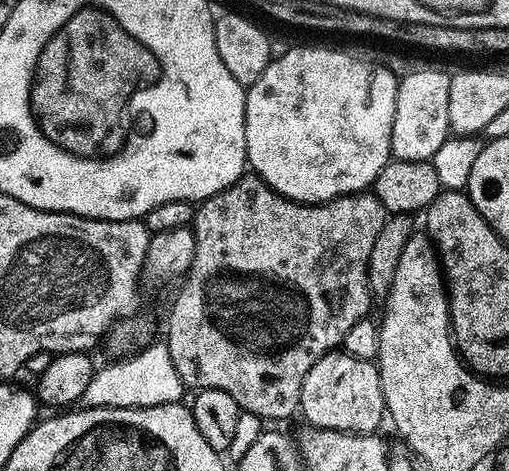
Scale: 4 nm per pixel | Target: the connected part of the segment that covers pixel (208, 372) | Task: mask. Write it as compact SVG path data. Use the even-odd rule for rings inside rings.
M244 177L234 186L225 188L221 194L202 200L195 213L193 230L196 236L201 237L206 250L212 256L219 256L223 260L225 265L223 276L227 279L225 286L219 290L212 290L206 298L210 318L208 327L203 329L202 338L199 338L198 343L198 368L203 387L212 387L229 393L229 397L233 397L233 401L237 401L239 408L258 415L263 421L287 419L291 414L296 414L299 411L301 385L305 385L305 373L309 373L309 369L313 369L313 365L317 365L317 361L321 361L321 357L332 354L342 344L345 333L349 333L349 329L353 329L353 325L357 325L357 321L370 312L367 310L370 309L371 303L373 304L373 296L367 280L369 257L373 250L373 243L377 241L378 234L381 233L388 216L388 211L383 208L383 203L374 193L342 195L340 199L332 199L330 203L304 205L284 199L279 192L267 186L258 177Z

